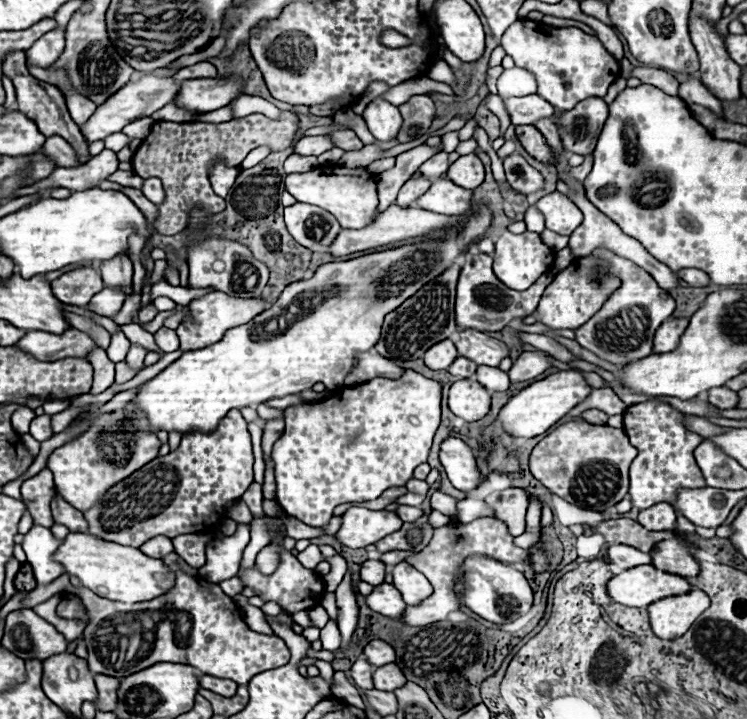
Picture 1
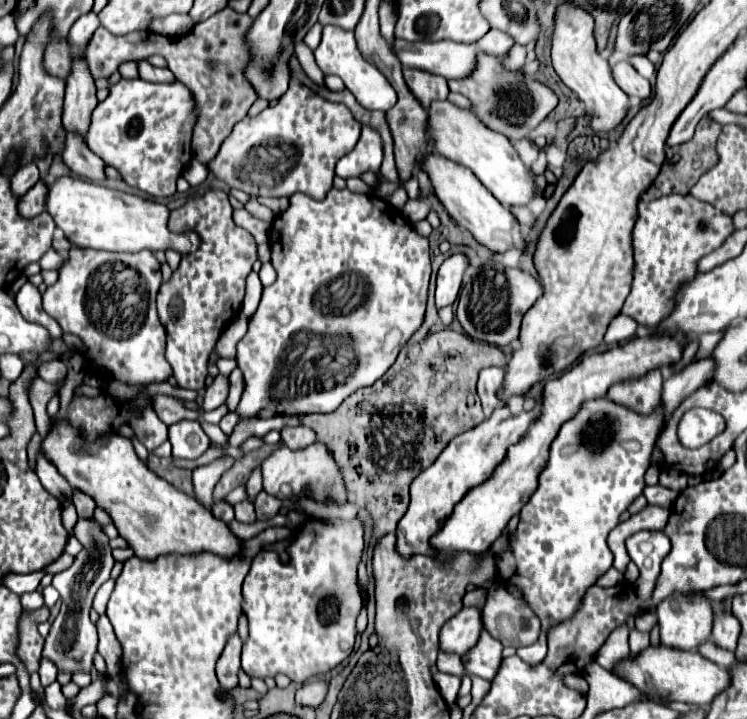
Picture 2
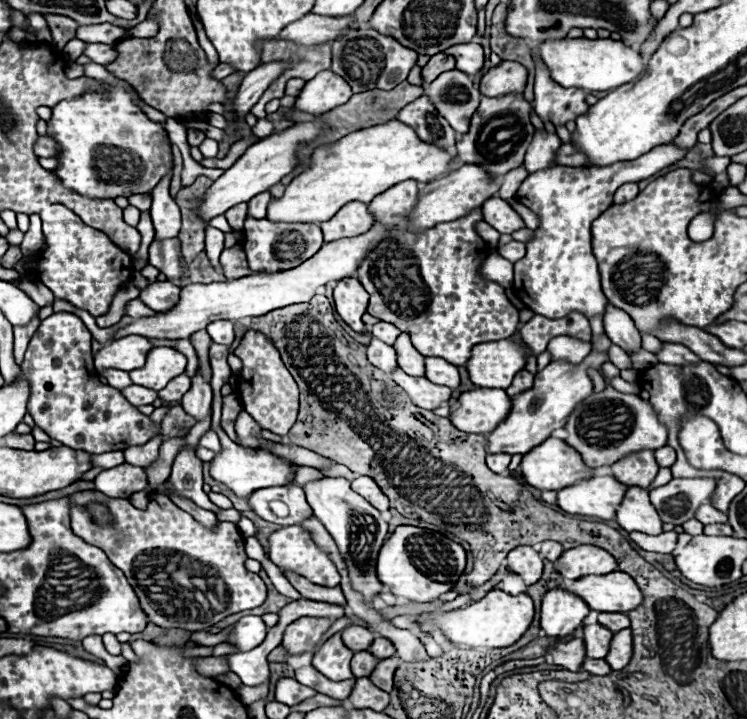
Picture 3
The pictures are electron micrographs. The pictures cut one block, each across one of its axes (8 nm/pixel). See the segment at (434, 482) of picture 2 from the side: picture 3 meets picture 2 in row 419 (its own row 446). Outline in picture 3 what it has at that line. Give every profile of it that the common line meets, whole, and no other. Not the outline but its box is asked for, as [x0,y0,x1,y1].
[488,352,610,454]

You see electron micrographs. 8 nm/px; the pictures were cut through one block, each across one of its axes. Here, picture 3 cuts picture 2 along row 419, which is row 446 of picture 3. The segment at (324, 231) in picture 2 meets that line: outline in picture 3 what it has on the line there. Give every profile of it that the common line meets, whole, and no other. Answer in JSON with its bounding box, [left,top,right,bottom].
[210,428,294,496]

